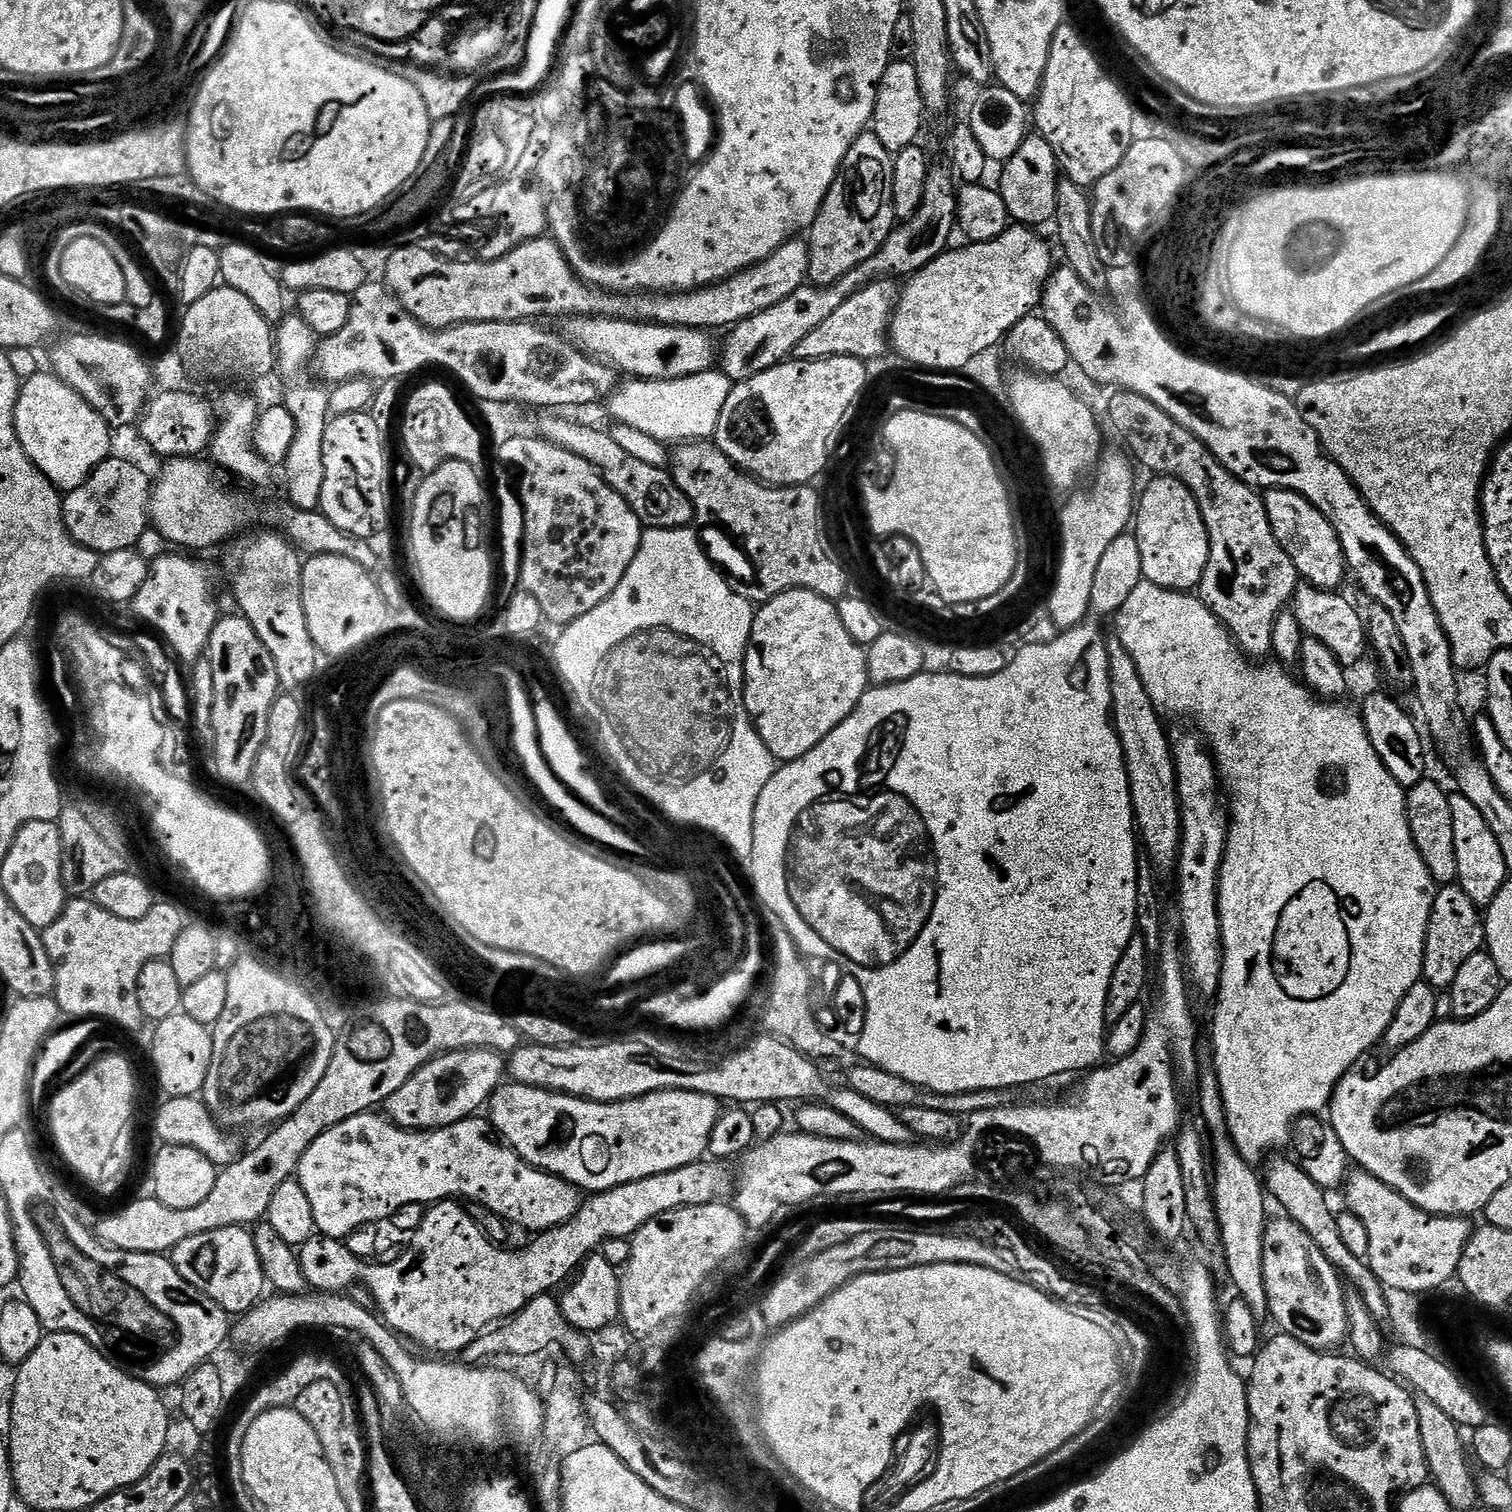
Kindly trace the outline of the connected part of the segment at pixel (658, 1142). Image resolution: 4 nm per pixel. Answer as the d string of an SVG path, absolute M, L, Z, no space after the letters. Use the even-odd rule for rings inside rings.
M504 1082L492 1093L491 1108L491 1127L501 1132L499 1135L515 1148L517 1154L531 1168L549 1172L551 1176L561 1176L577 1190L595 1194L621 1188L623 1184L638 1182L642 1178L676 1172L680 1168L689 1168L690 1165L703 1161L710 1142L710 1130L714 1130L714 1122L718 1122L722 1104L715 1096L673 1088L651 1092L633 1100L599 1104L593 1100L566 1096L562 1092L548 1092L544 1088Z

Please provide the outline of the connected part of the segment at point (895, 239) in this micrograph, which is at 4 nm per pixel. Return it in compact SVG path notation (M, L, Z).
M933 163L926 178L926 194L922 206L909 220L897 223L886 242L874 256L862 266L850 270L838 282L825 288L805 286L794 290L786 302L778 302L778 306L770 306L770 310L762 310L762 314L754 314L754 318L746 318L742 322L732 325L728 336L722 340L722 347L718 352L718 368L734 382L749 380L776 364L782 364L795 353L798 342L816 329L846 298L850 298L860 288L873 284L876 280L885 278L907 278L922 270L934 258L938 258L953 243L952 231L957 231L956 223L956 193L958 191L954 172L947 163Z

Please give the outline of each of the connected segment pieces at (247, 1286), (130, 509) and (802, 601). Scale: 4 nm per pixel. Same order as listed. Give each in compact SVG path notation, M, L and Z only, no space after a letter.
M247 1227L194 1234L194 1238L186 1238L186 1242L172 1249L170 1259L178 1274L182 1274L190 1286L194 1286L194 1289L212 1299L229 1314L249 1312L265 1295L262 1262L258 1262L258 1250L254 1246L252 1232Z
M108 457L88 476L88 480L63 499L63 520L71 536L87 551L99 555L133 549L150 524L148 511L152 480L140 468Z
M795 588L770 598L755 609L752 618L752 633L744 655L744 705L749 716L752 717L752 723L756 725L756 733L762 738L762 742L766 742L770 754L775 756L777 761L801 760L806 753L814 750L814 746L818 746L818 742L822 742L822 738L829 736L855 710L869 687L868 658L865 649L856 644L854 638L850 638L850 634L846 634L846 626L842 626L840 609L833 601L822 598L805 588Z

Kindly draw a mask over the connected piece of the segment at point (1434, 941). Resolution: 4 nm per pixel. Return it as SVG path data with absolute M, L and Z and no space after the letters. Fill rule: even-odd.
M1459 883L1443 885L1436 893L1434 906L1430 910L1430 922L1426 926L1423 983L1437 990L1446 990L1454 982L1466 958L1481 952L1485 944L1481 909L1470 898L1470 894L1460 888Z

